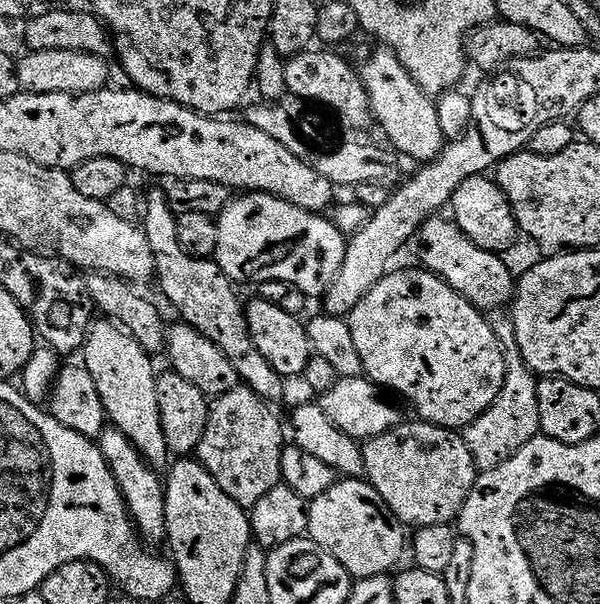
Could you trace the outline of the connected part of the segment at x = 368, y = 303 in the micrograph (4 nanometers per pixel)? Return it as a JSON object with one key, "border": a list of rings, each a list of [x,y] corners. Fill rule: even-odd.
{"border":[[[405,269],[394,271],[392,270],[384,275],[383,280],[351,310],[349,316],[353,342],[357,345],[357,353],[361,353],[363,374],[372,383],[376,383],[380,389],[386,389],[388,392],[396,391],[397,394],[404,395],[415,406],[415,411],[419,414],[416,416],[420,420],[433,423],[437,427],[465,429],[474,419],[481,417],[481,413],[485,413],[493,405],[495,398],[501,393],[503,382],[505,381],[505,373],[507,372],[507,357],[504,344],[494,336],[494,329],[490,322],[483,327],[483,324],[489,321],[488,316],[484,312],[478,311],[469,301],[465,301],[465,297],[458,295],[444,279],[440,279],[438,283],[435,283],[439,276],[426,269],[423,269],[420,275],[408,275]]]}

